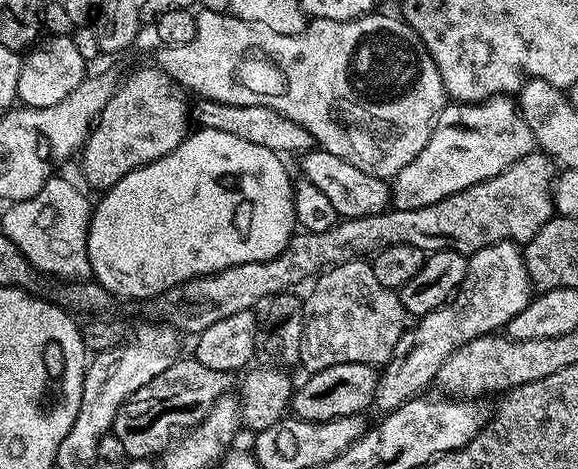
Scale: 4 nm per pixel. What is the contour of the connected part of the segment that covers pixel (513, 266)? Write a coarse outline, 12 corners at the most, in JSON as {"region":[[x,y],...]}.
{"region":[[520,246],[470,254],[447,304],[418,318],[382,366],[374,408],[420,396],[469,339],[533,296]]}

